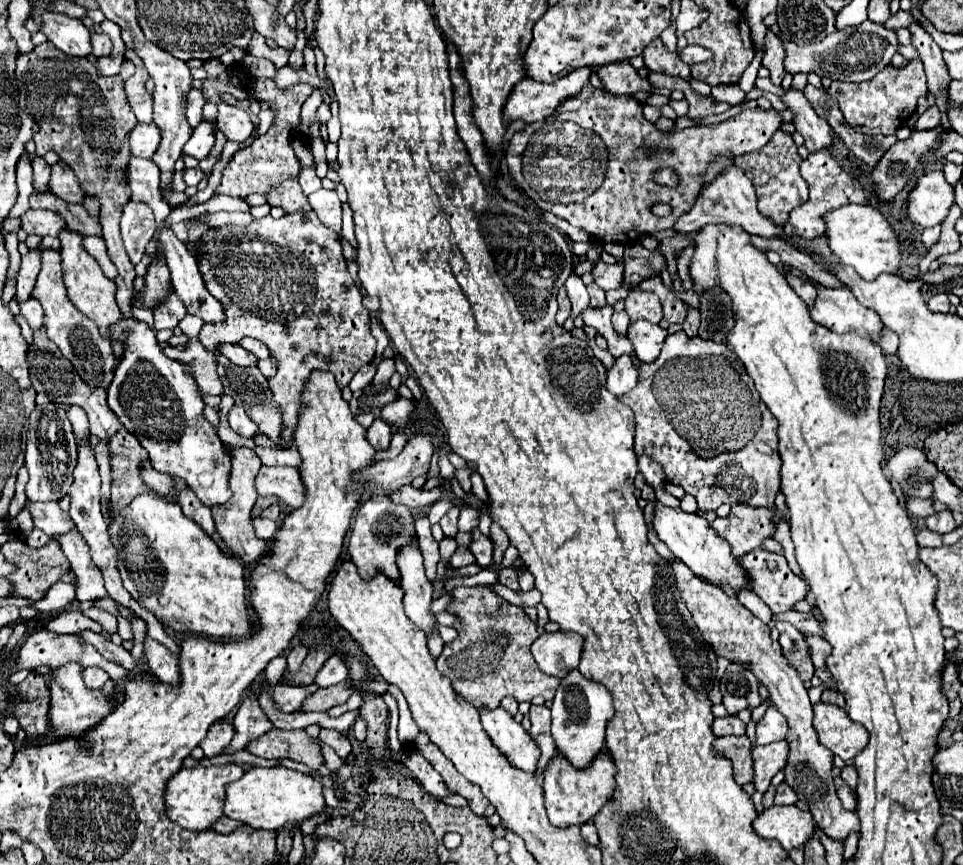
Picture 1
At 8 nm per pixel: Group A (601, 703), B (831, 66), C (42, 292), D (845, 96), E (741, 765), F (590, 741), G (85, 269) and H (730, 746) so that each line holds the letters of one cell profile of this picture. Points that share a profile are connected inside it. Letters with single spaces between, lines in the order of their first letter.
A F
B
C
D
E H
G

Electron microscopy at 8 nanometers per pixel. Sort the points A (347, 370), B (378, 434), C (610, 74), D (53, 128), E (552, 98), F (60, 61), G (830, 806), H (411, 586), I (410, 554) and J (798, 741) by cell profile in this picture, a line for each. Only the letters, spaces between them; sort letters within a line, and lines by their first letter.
A
B
C
D F
E
G J
H I

